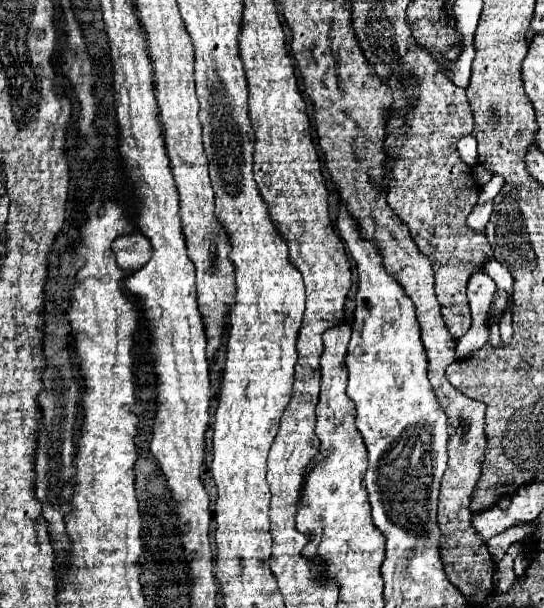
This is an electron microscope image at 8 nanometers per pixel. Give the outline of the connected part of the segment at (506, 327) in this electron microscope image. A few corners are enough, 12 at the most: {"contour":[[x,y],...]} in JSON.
{"contour":[[511,311],[503,315],[499,323],[501,341],[509,343],[513,339]]}

